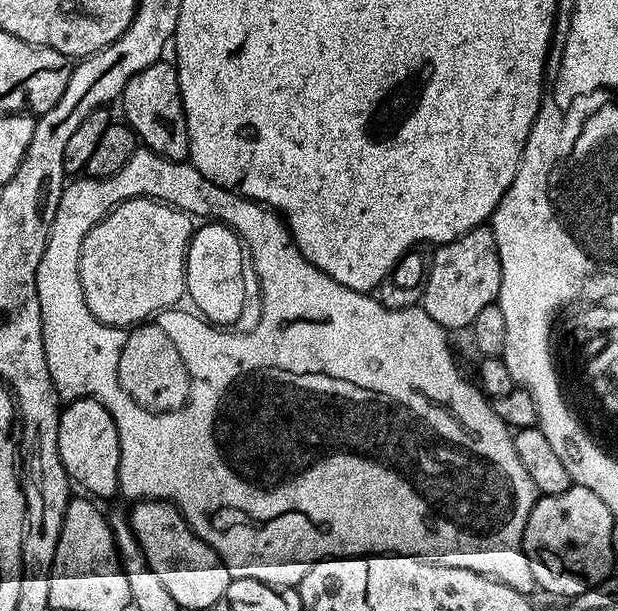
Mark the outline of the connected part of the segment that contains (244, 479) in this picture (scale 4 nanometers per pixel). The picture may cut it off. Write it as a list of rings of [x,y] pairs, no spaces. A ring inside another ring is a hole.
[[[139,148],[116,175],[101,179],[74,179],[63,189],[56,219],[50,228],[50,238],[44,247],[40,267],[36,271],[36,291],[40,295],[44,355],[48,355],[48,371],[52,371],[52,383],[59,398],[69,403],[79,397],[94,397],[107,408],[115,421],[116,431],[119,433],[118,488],[121,496],[170,502],[182,513],[191,531],[214,549],[226,565],[231,578],[243,577],[279,587],[297,587],[317,561],[327,561],[330,557],[401,555],[429,559],[444,567],[464,567],[468,571],[476,571],[480,575],[504,583],[521,593],[530,595],[535,592],[532,567],[522,553],[522,536],[528,523],[528,515],[539,499],[538,488],[528,476],[524,463],[520,463],[520,455],[516,455],[511,427],[496,413],[493,404],[481,388],[471,378],[470,382],[468,378],[462,377],[457,363],[454,362],[454,353],[446,342],[447,330],[438,325],[436,319],[429,317],[420,307],[389,309],[382,305],[377,296],[357,293],[355,289],[344,287],[336,283],[336,279],[324,275],[324,271],[320,271],[312,263],[308,263],[308,259],[304,259],[304,255],[296,247],[294,237],[286,227],[285,220],[275,210],[263,207],[258,202],[229,189],[220,188],[204,175],[200,175],[200,171],[196,171],[189,163],[165,161],[149,149]],[[190,213],[206,213],[206,217],[216,216],[220,222],[230,221],[230,225],[238,225],[238,229],[242,229],[242,225],[256,223],[268,234],[268,247],[262,248],[262,261],[256,263],[260,292],[259,327],[248,339],[239,338],[228,328],[215,326],[214,329],[204,329],[202,325],[198,325],[198,329],[206,333],[206,341],[212,341],[208,343],[208,357],[212,359],[212,363],[206,363],[204,371],[214,373],[214,377],[220,373],[222,385],[188,385],[186,405],[176,407],[176,385],[126,385],[130,391],[130,397],[126,397],[126,389],[122,389],[122,393],[114,389],[114,361],[118,361],[118,349],[122,349],[122,333],[114,333],[114,329],[102,329],[102,325],[98,325],[98,321],[94,321],[94,317],[90,317],[86,312],[86,306],[82,305],[82,296],[79,296],[78,266],[80,283],[86,287],[88,303],[92,305],[94,313],[104,321],[126,323],[156,309],[156,313],[167,314],[170,314],[170,311],[184,311],[184,315],[192,312],[204,317],[206,323],[214,317],[214,307],[208,309],[204,303],[196,301],[196,295],[192,291],[182,291],[180,267],[186,267],[186,261],[182,257],[188,257],[188,251],[192,251],[196,233],[194,219]],[[222,343],[226,343],[228,347],[222,351],[230,353],[232,347],[232,357],[228,355],[228,361],[222,359],[224,365],[220,369],[218,365],[214,365],[216,353],[212,347]]]

